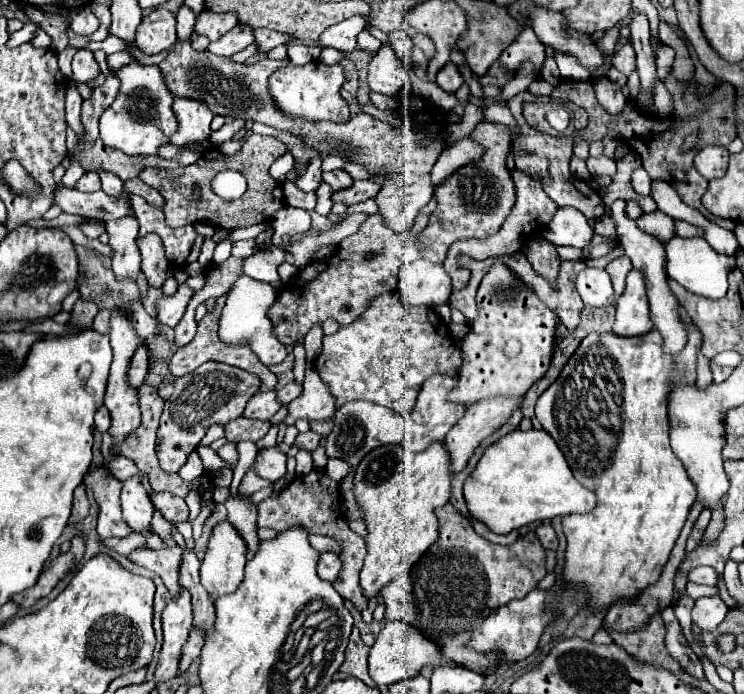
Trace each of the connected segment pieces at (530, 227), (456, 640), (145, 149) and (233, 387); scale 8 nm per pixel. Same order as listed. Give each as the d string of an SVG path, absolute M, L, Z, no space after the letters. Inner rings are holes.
M513 170L513 182L515 182L515 206L511 210L511 214L507 216L507 220L503 222L501 230L485 240L459 240L451 246L451 250L447 252L447 258L443 262L443 268L449 272L451 282L453 282L453 290L463 290L463 286L467 286L469 282L469 272L457 266L457 256L459 254L469 254L475 260L485 260L485 258L499 258L499 256L511 256L515 252L519 252L525 244L525 240L533 234L539 234L545 230L545 226L551 222L553 214L557 212L557 204L551 202L551 198L547 198L547 194L541 188L539 178L531 178L521 174L519 170Z
M451 504L435 510L439 520L437 542L405 574L389 582L383 590L385 620L405 620L419 628L427 638L443 644L443 656L463 664L473 672L483 672L495 654L475 654L465 646L475 626L479 626L493 608L523 598L547 574L545 550L533 532L519 536L513 544L501 546L481 538L467 518Z
M131 60L129 66L119 70L121 92L113 102L113 108L107 108L99 120L99 136L105 146L123 150L129 156L139 154L157 154L161 144L169 144L171 134L177 130L177 118L171 110L173 96L163 84L159 66L139 66L137 60Z
M205 362L191 374L175 378L173 386L175 390L169 396L169 400L165 400L165 408L157 430L159 466L169 474L179 472L179 468L187 462L187 456L195 450L199 440L209 430L209 426L223 426L229 420L239 418L243 414L247 400L259 390L259 378L229 364Z

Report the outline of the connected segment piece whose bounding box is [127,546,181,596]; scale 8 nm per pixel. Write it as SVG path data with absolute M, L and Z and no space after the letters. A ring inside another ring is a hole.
M141 546L141 548L133 550L131 554L127 554L127 558L135 566L143 566L143 568L155 572L163 580L163 584L169 588L169 592L173 596L177 596L177 592L181 590L181 586L179 586L181 548L179 546L161 548L161 550L149 550L149 548Z

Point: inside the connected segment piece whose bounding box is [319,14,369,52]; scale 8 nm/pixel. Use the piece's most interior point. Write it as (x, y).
(342, 36)

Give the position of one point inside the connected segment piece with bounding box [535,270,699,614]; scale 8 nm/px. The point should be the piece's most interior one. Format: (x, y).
(643, 493)

